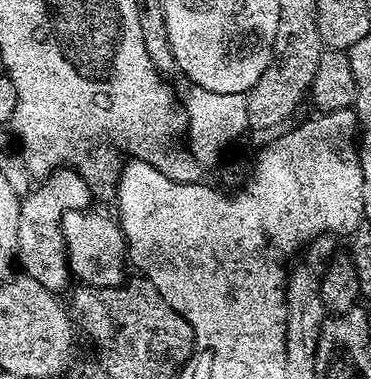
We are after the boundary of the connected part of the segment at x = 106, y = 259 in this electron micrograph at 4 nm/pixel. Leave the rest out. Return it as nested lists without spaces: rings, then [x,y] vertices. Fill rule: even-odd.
[[[71,209],[65,212],[61,216],[61,234],[65,240],[65,257],[69,261],[69,272],[74,278],[77,277],[82,286],[91,288],[91,289],[106,289],[107,287],[115,287],[116,285],[121,284],[122,281],[126,280],[127,273],[125,273],[125,265],[127,269],[127,246],[125,243],[125,237],[121,234],[121,226],[117,224],[116,220],[112,216],[104,217],[101,213],[85,213],[89,211],[82,211],[81,209]]]

